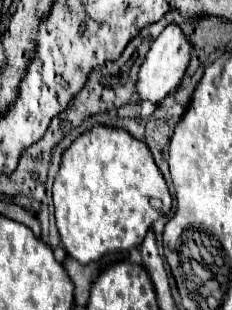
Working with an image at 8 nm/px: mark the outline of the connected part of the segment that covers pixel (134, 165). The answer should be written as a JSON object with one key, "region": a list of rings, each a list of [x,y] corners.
{"region":[[[94,126],[70,144],[70,148],[62,156],[62,164],[52,186],[52,194],[54,216],[62,246],[66,254],[78,260],[80,264],[96,262],[108,252],[124,252],[140,246],[152,222],[168,214],[172,208],[172,196],[148,146],[142,140],[130,136],[126,130],[106,126]]]}

